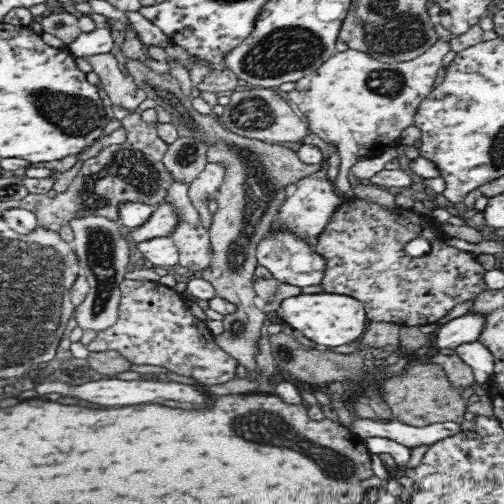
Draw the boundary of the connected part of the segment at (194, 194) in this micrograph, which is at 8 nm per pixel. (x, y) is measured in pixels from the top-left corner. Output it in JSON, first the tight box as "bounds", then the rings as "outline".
{"bounds":[188,163,224,228],"outline":[[[208,163],[194,182],[189,186],[188,195],[206,228],[210,228],[212,217],[208,213],[205,198],[212,196],[213,192],[222,184],[224,178],[224,167],[222,165]]]}

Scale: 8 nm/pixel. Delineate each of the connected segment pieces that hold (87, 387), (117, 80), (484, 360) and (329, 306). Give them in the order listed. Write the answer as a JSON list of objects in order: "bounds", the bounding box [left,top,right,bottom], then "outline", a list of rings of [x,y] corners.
[{"bounds":[32,377,204,408],"outline":[[[110,377],[105,380],[96,380],[95,382],[86,382],[79,386],[69,386],[61,382],[45,381],[38,384],[32,391],[33,395],[44,396],[51,393],[70,394],[78,396],[88,402],[96,402],[104,408],[108,406],[128,406],[128,404],[144,404],[144,402],[158,402],[158,400],[174,400],[174,402],[204,402],[204,393],[199,392],[194,384],[182,384],[182,382],[173,382],[172,380],[118,380],[116,377]]]},{"bounds":[84,54,146,110],"outline":[[[89,54],[84,57],[84,60],[101,78],[102,89],[107,92],[114,106],[135,110],[146,100],[146,91],[138,86],[132,76],[126,77],[122,74],[114,54]]]},{"bounds":[454,340,495,387],"outline":[[[478,340],[462,342],[455,349],[454,354],[470,366],[474,378],[481,387],[494,374],[495,362],[493,354]]]},{"bounds":[280,293,368,347],"outline":[[[300,293],[286,298],[280,306],[280,318],[289,330],[300,330],[306,338],[322,347],[342,346],[359,339],[368,323],[362,301],[345,294]]]}]

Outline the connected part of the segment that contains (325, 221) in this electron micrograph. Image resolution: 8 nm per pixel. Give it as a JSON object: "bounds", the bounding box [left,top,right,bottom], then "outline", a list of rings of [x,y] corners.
{"bounds":[271,159,345,240],"outline":[[[322,159],[320,164],[316,166],[314,174],[308,174],[308,176],[301,178],[291,189],[286,202],[280,206],[280,212],[274,221],[276,224],[271,224],[274,229],[277,229],[280,225],[286,225],[288,229],[292,229],[294,233],[298,235],[304,235],[311,240],[314,240],[322,230],[328,226],[334,212],[342,206],[345,198],[340,197],[336,191],[334,191],[334,185],[332,180],[328,177],[328,170],[330,164],[327,159]]]}

